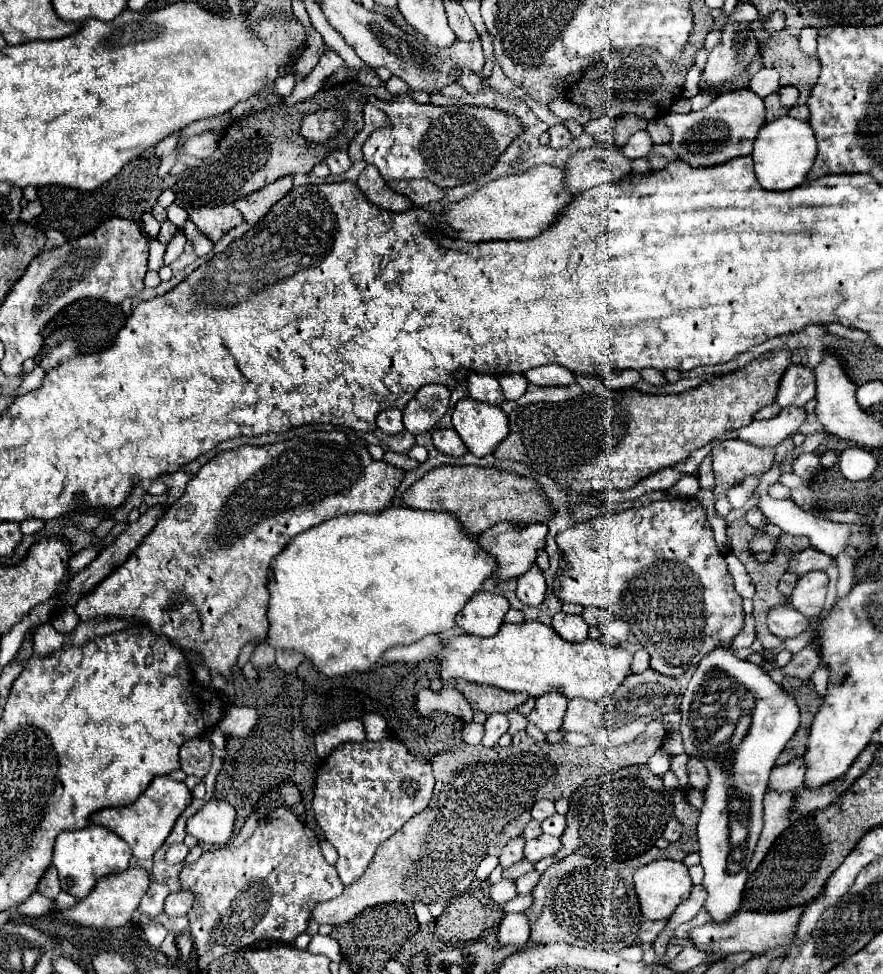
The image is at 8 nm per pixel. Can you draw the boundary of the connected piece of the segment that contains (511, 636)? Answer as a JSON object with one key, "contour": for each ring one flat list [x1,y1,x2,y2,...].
{"contour":[[542,622,502,624,500,632,490,638,472,634,450,638,444,642,444,652,438,656,438,662,444,680,464,678,512,692,526,692,534,698,546,692,558,692,566,698,586,698,594,702,612,694,632,674,632,654,624,648,612,648,590,638,572,644]]}

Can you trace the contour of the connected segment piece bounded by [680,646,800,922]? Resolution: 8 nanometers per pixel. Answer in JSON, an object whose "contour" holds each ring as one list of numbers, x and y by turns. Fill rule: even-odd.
{"contour":[[716,646,710,654,706,654,700,664,696,666,688,690,682,694,680,734,684,738,684,750,688,756,702,756,702,762,708,770,710,782,704,790,704,806,700,810,698,820,698,844,700,844,700,858,704,868,704,888,708,892,706,898,706,910,710,912,712,920,728,920,732,912,740,908,742,892,746,886,746,866,752,858,752,852,756,848,756,842,762,832,762,798,768,788,768,776,772,768,776,766,776,758,788,744,788,740,794,736,798,724,800,724,800,710,796,700,780,686,776,684,768,672,762,666,756,666,748,660,738,658,730,646],[712,672,724,672,726,676,734,678,738,684,742,684,748,692,754,694,754,710,752,710,752,726,742,740,742,750,736,750,736,762,732,762,734,756,728,756,724,760,716,760,712,756,702,756,696,750,696,712,692,708,694,694,702,688,702,680,712,680],[732,798,742,798,748,802,752,814,732,814,728,810]]}

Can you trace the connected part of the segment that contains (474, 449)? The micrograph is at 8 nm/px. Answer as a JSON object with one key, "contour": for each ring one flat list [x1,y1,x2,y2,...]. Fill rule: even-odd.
{"contour":[[460,400,452,412,452,424,468,452,488,456,508,436,508,418,500,406]]}

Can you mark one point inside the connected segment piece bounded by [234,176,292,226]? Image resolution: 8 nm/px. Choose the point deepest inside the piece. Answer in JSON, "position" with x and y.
{"position":[254,207]}

